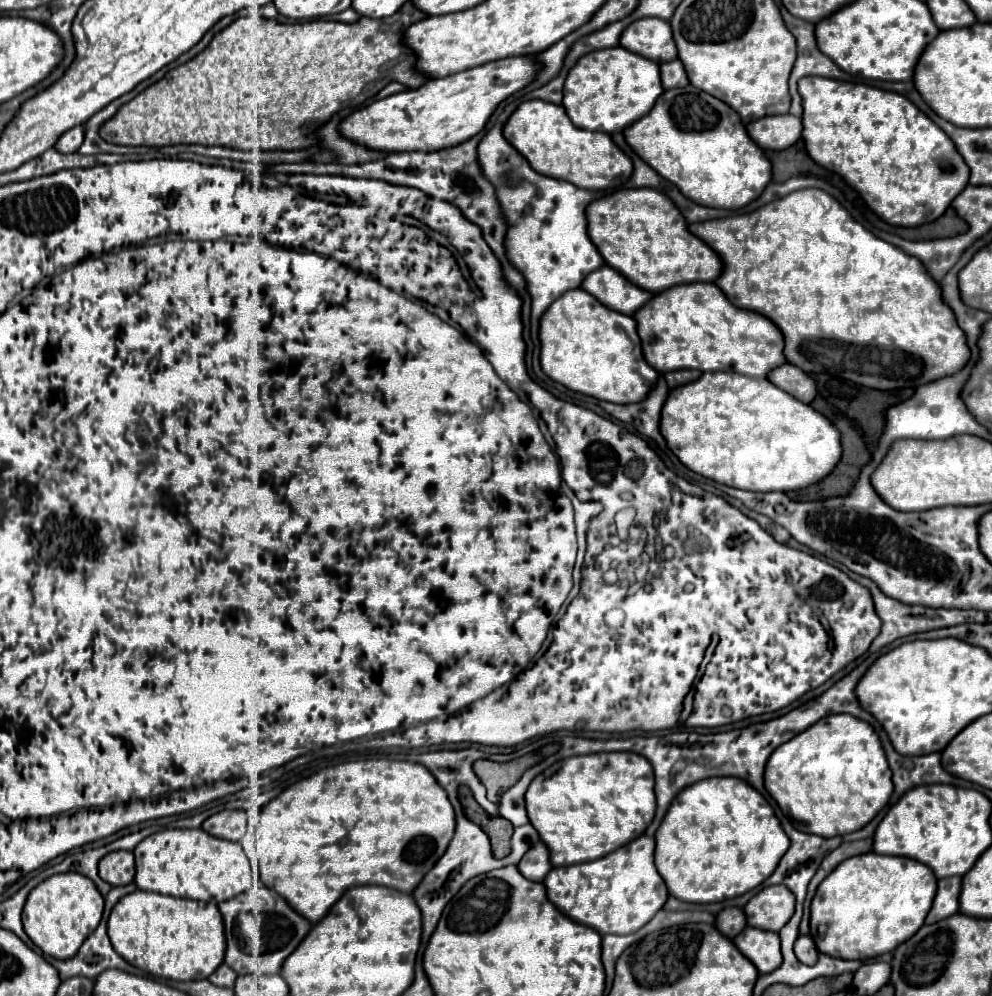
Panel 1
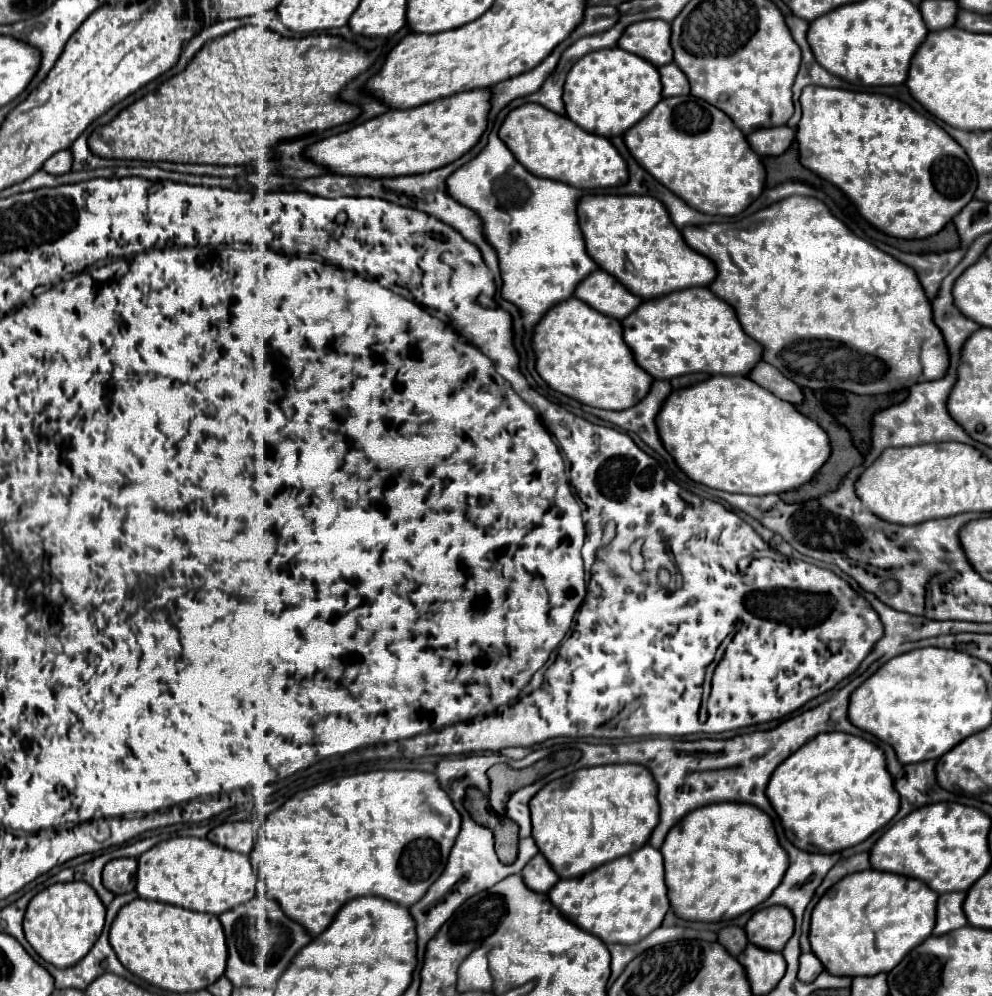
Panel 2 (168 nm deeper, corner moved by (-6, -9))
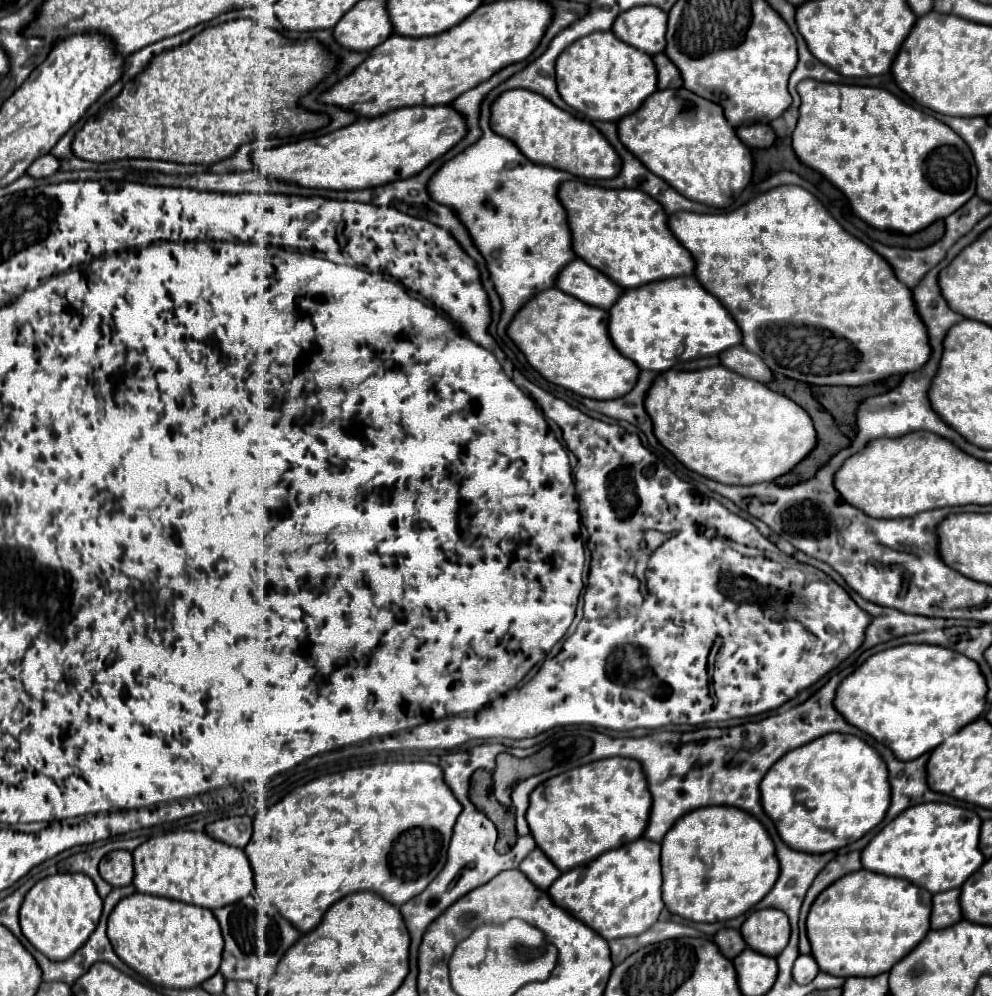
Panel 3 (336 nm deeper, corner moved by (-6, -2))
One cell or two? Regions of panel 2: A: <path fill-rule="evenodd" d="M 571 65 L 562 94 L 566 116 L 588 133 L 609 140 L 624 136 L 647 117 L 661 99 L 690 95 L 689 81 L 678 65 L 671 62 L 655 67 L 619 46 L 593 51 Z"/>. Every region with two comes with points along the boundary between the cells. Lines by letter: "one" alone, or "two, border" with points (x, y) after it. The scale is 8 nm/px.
A: two, border (658, 67), (661, 94), (664, 97)

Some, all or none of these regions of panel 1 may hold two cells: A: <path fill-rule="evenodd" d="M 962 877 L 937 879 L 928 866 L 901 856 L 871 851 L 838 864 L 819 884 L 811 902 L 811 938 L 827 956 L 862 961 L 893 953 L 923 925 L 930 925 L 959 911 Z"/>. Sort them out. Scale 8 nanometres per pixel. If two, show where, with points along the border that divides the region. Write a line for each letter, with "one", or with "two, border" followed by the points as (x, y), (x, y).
A: two, border (938, 879), (937, 889), (933, 895), (931, 907), (924, 919), (924, 924)

